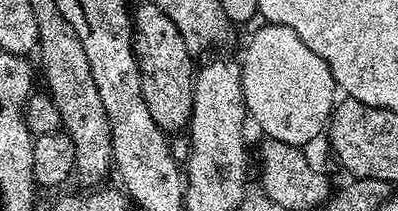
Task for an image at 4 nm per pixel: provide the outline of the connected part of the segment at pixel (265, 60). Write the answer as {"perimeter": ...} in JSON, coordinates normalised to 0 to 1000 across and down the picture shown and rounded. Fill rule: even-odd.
{"perimeter":[[[661,114],[633,175],[613,280],[606,284],[608,422],[613,488],[626,559],[661,611],[676,664],[724,678],[749,701],[789,664],[827,597],[849,469],[849,417],[832,327],[814,280],[794,261],[779,223],[729,128],[711,118]]]}

